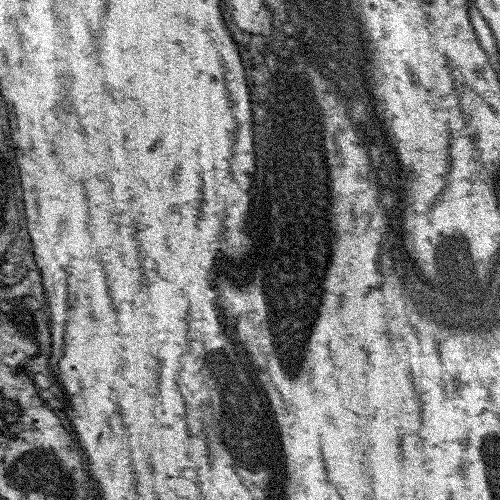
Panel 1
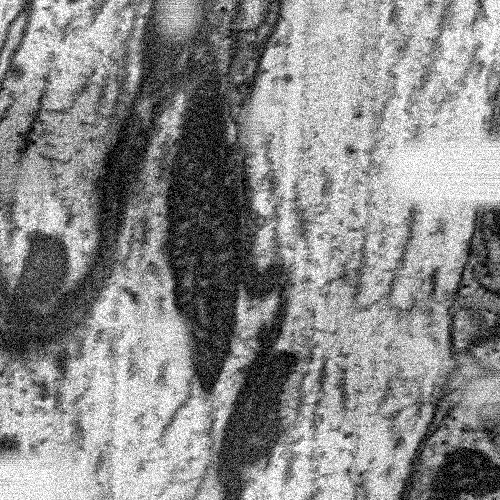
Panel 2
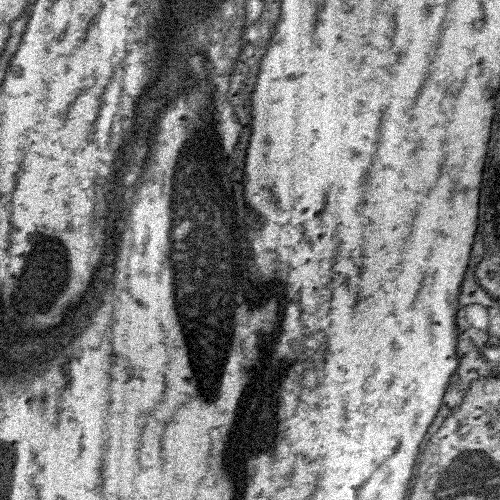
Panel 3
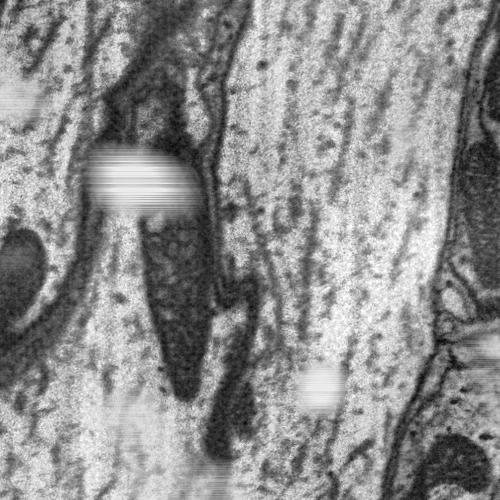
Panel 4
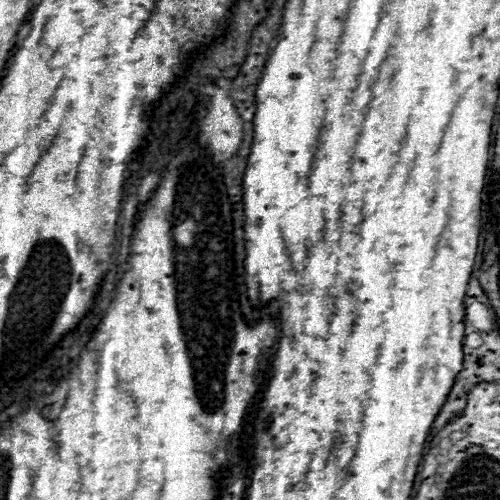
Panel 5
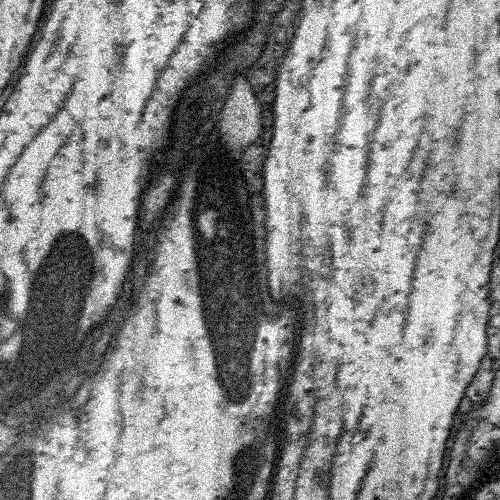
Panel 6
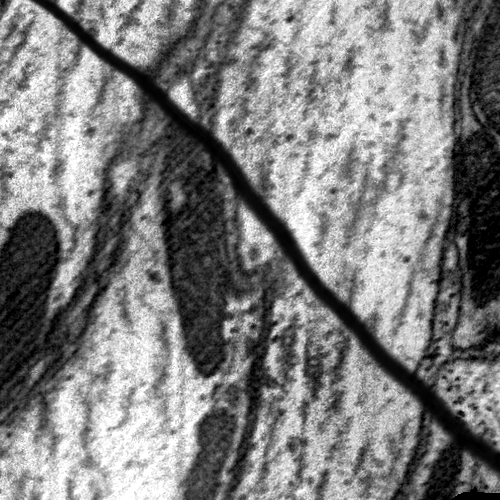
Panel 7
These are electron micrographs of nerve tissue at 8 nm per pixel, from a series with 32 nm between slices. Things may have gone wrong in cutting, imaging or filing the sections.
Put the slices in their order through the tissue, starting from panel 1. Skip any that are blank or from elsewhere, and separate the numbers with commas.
1, 2, 3, 4, 5, 6, 7

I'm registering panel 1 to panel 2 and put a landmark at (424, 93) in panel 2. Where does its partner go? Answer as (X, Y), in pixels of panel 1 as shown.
(75, 93)

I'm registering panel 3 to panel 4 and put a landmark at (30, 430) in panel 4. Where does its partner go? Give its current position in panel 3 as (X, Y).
(53, 437)

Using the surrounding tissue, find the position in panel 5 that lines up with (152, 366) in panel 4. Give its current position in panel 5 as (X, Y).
(177, 375)

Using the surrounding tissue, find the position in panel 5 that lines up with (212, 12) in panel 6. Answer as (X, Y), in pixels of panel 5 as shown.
(195, 26)

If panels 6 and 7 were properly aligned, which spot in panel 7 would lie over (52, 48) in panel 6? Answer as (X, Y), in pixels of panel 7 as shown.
(12, 23)

